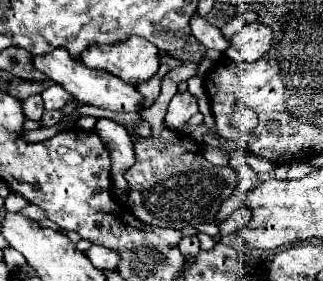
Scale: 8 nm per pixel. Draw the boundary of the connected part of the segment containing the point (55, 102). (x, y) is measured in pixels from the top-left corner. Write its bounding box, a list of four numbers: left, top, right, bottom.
[41,85,73,111]

